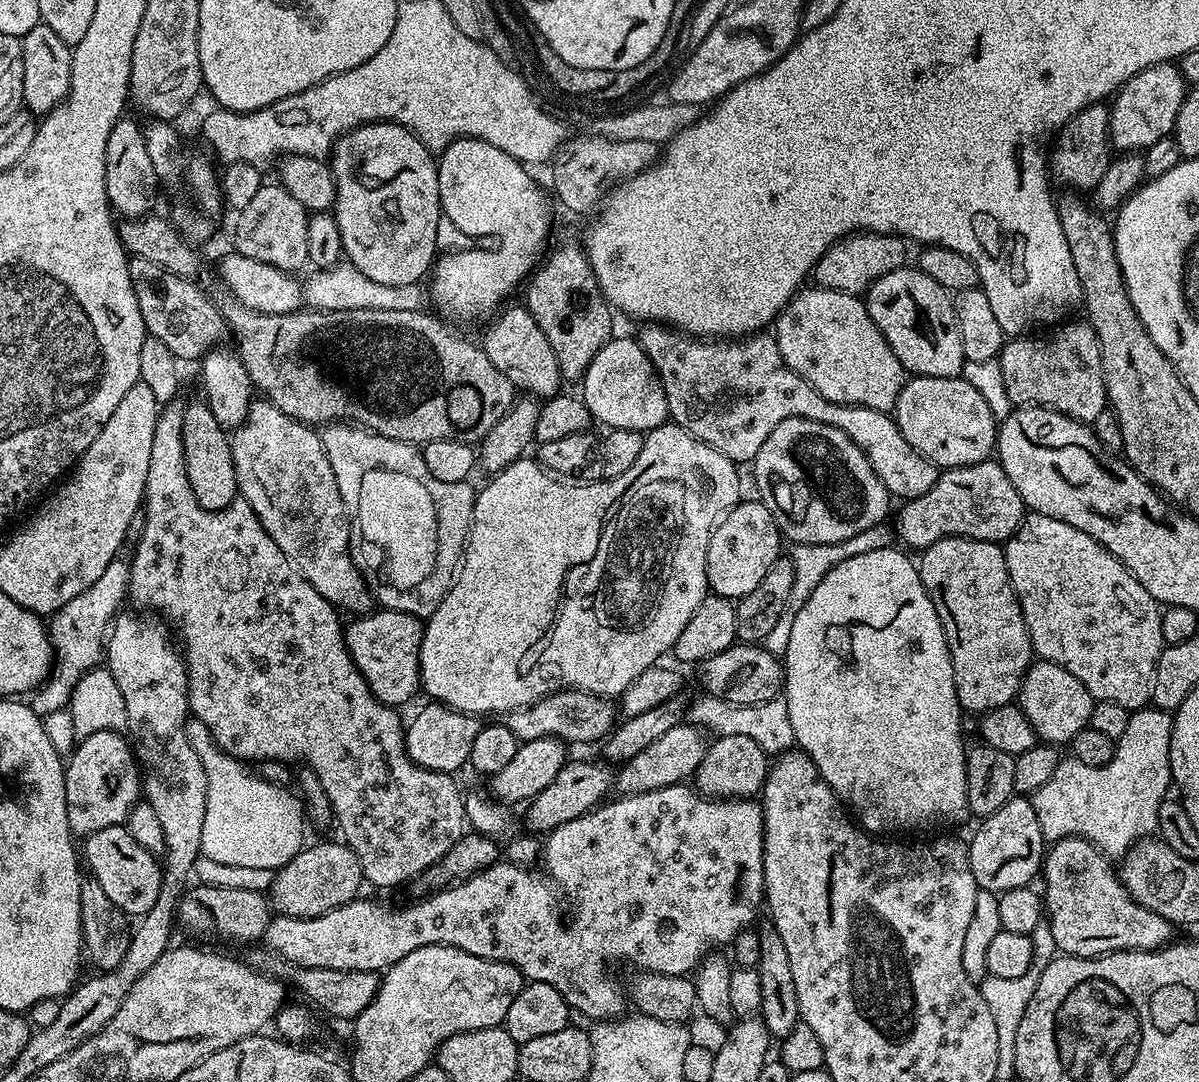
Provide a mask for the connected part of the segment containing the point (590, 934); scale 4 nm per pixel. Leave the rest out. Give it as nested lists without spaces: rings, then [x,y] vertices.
[[[687,783],[666,786],[649,792],[637,792],[624,794],[613,804],[609,802],[597,806],[584,816],[574,818],[562,826],[558,826],[552,832],[547,833],[542,844],[542,865],[548,871],[548,876],[556,884],[535,876],[534,871],[527,867],[520,867],[509,862],[497,862],[489,868],[476,872],[470,878],[461,880],[458,884],[449,884],[446,888],[433,890],[413,904],[404,904],[401,908],[395,908],[392,904],[379,904],[376,900],[364,900],[357,898],[349,904],[343,904],[341,908],[330,910],[321,916],[310,918],[294,918],[293,916],[273,915],[272,921],[266,926],[262,937],[263,947],[270,952],[275,952],[291,964],[297,964],[303,968],[329,968],[330,970],[366,970],[367,972],[383,973],[393,968],[406,954],[414,954],[422,946],[431,944],[445,944],[454,946],[458,950],[466,950],[466,954],[474,954],[478,958],[497,960],[512,964],[519,970],[525,981],[546,982],[546,986],[554,986],[558,994],[567,1002],[573,1013],[581,1012],[589,1016],[589,1021],[615,1020],[625,1011],[626,992],[620,989],[620,984],[608,973],[608,964],[615,960],[629,960],[637,964],[637,969],[646,972],[660,972],[662,975],[674,975],[687,977],[695,969],[701,959],[709,952],[719,949],[720,944],[731,945],[739,932],[747,929],[752,924],[751,920],[756,916],[756,907],[765,903],[764,899],[764,811],[759,803],[752,798],[713,798],[704,795],[703,792]]]

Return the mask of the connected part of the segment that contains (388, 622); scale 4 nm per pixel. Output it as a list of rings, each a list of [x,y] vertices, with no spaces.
[[[373,610],[360,614],[356,620],[344,629],[344,641],[348,653],[358,666],[362,678],[370,690],[384,704],[401,706],[412,700],[421,691],[420,683],[420,647],[424,637],[425,621],[409,612],[391,610]]]

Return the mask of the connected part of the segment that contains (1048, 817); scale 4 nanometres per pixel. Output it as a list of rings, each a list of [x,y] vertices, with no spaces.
[[[1155,706],[1135,709],[1128,717],[1126,734],[1116,741],[1114,758],[1106,766],[1095,768],[1075,758],[1061,759],[1050,782],[1030,796],[1045,841],[1080,836],[1109,857],[1123,858],[1139,840],[1151,837],[1158,829],[1158,806],[1172,784],[1172,718],[1173,713]]]

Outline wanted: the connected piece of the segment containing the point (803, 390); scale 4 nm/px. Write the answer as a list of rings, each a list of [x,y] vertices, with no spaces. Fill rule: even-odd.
[[[655,322],[645,323],[641,328],[644,329],[638,333],[638,339],[666,390],[671,423],[685,428],[695,440],[709,444],[714,450],[726,454],[726,458],[730,458],[733,462],[755,461],[758,450],[762,450],[762,442],[766,442],[766,438],[774,434],[774,426],[778,426],[778,422],[786,422],[786,418],[806,418],[822,422],[826,426],[834,426],[842,430],[846,438],[853,440],[866,454],[874,474],[878,474],[882,486],[886,486],[889,497],[900,496],[901,501],[913,500],[926,494],[926,490],[934,486],[938,475],[936,465],[931,464],[922,454],[918,454],[918,450],[914,450],[914,446],[910,446],[906,438],[902,438],[895,419],[889,413],[870,410],[866,406],[835,404],[822,398],[822,394],[818,394],[818,390],[814,390],[814,386],[806,382],[806,378],[802,378],[797,372],[790,370],[790,366],[786,366],[776,345],[775,335],[697,338]]]

